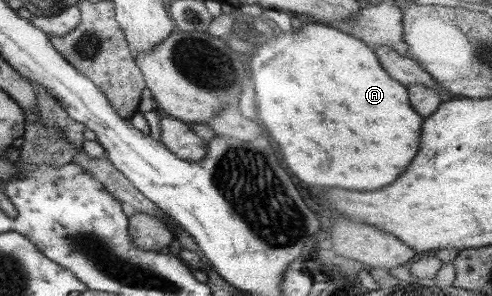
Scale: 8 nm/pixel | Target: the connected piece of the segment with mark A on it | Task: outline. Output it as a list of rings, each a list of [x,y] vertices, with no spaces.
[[[304,19],[300,29],[291,27],[289,33],[276,30],[269,31],[263,38],[258,39],[255,51],[246,56],[248,60],[246,67],[252,72],[251,81],[256,91],[257,114],[260,125],[265,126],[265,130],[269,132],[273,142],[277,142],[277,146],[283,152],[283,160],[287,162],[287,166],[293,166],[293,172],[297,172],[299,180],[309,180],[309,184],[337,186],[343,190],[369,190],[371,192],[371,190],[377,190],[377,188],[387,186],[393,180],[397,180],[397,176],[405,170],[405,166],[409,166],[409,162],[417,154],[419,128],[421,128],[423,118],[413,110],[412,106],[409,106],[406,87],[393,80],[381,68],[374,51],[358,38],[353,38],[327,24]]]

